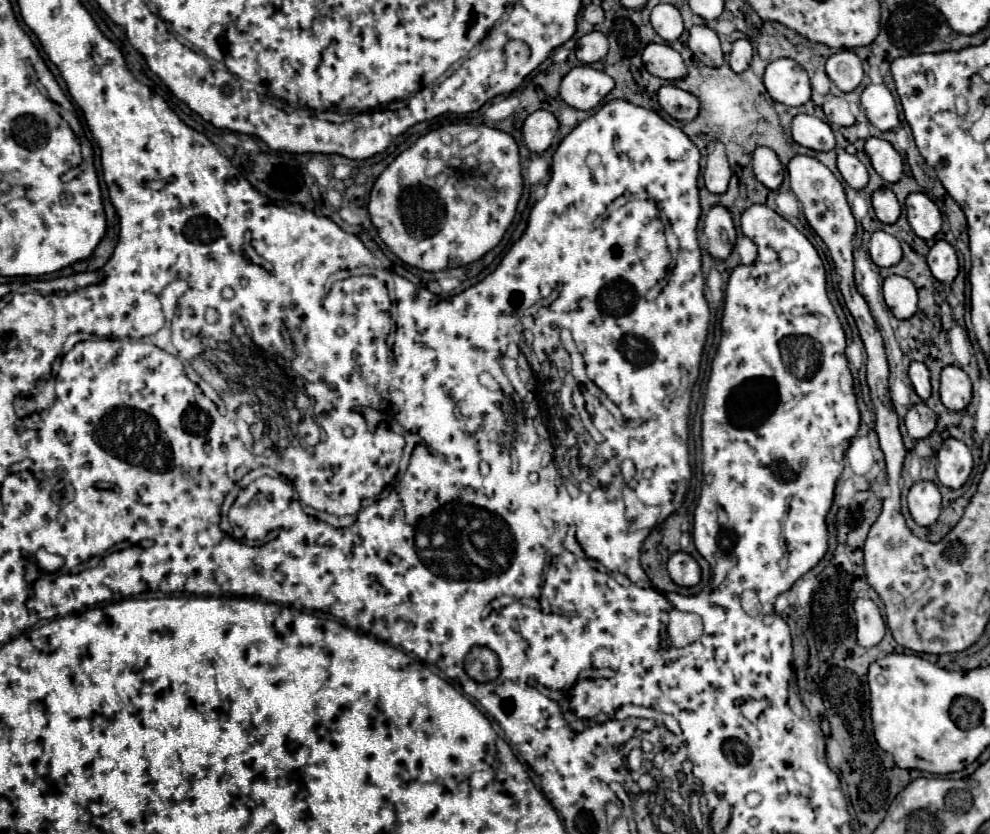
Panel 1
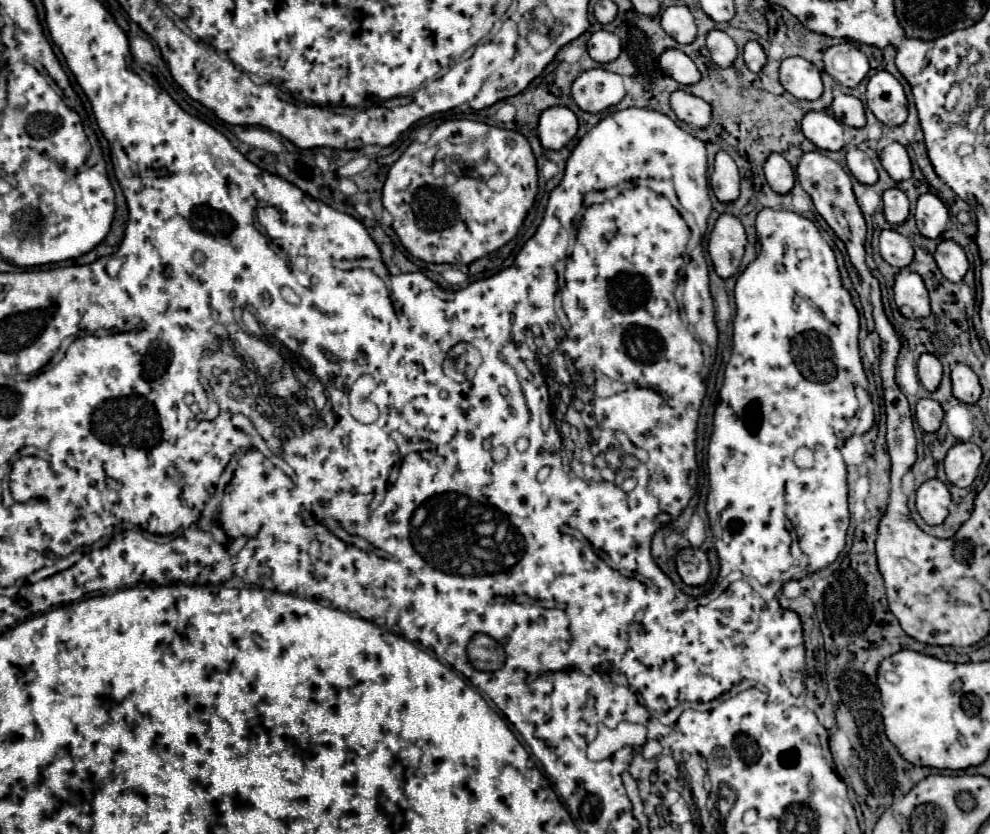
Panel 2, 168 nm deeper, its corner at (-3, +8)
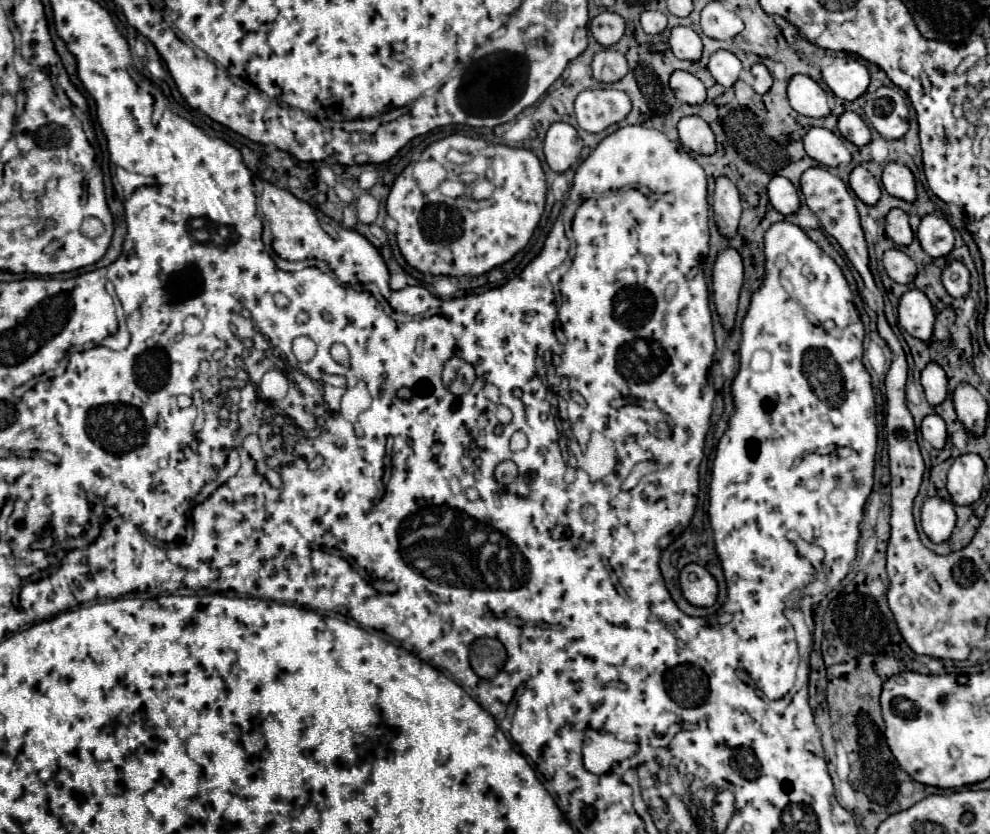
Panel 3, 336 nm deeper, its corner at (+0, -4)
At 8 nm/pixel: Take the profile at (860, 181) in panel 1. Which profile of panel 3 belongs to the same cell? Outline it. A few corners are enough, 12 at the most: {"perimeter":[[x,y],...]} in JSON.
{"perimeter":[[863,166],[853,168],[849,186],[865,204],[881,196],[877,180]]}

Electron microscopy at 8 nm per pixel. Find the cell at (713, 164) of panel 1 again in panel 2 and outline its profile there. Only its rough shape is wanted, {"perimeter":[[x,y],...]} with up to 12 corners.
{"perimeter":[[716,154],[710,184],[724,204],[740,196],[738,166]]}

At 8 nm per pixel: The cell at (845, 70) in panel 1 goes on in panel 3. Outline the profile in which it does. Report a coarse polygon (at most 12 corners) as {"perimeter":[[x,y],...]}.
{"perimeter":[[843,56],[823,66],[837,98],[853,102],[867,90],[869,72]]}

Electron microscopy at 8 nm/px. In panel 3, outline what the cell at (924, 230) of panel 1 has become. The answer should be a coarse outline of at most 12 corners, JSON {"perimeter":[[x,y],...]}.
{"perimeter":[[937,214],[921,218],[917,238],[933,258],[947,256],[953,228]]}

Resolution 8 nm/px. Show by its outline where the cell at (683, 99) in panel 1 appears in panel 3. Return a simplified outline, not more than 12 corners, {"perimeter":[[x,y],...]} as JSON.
{"perimeter":[[699,116],[677,124],[681,144],[697,154],[715,152],[715,136]]}

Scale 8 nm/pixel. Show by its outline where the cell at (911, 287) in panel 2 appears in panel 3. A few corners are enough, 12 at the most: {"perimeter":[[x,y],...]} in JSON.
{"perimeter":[[921,290],[899,300],[899,324],[913,338],[933,334],[933,306]]}

